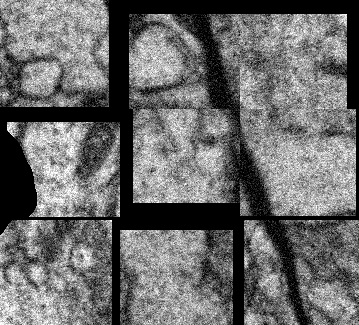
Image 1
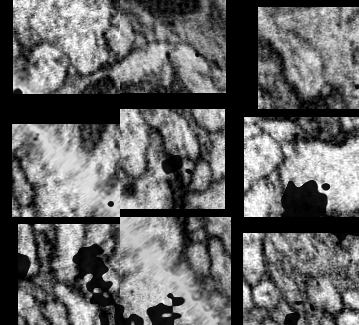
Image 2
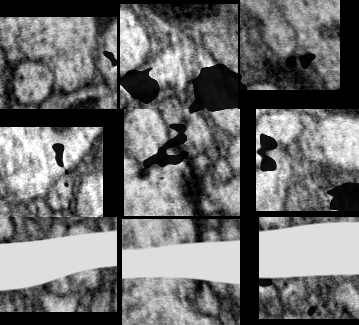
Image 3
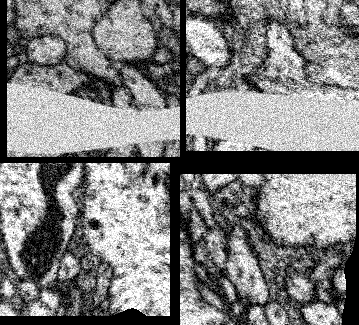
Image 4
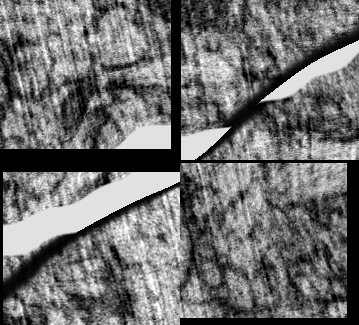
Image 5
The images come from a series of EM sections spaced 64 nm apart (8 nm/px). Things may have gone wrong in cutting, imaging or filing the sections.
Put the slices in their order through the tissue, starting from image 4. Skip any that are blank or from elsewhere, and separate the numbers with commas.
4, 1, 5, 2, 3

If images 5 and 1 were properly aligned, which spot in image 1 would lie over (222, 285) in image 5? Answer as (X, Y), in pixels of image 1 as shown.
(249, 276)

